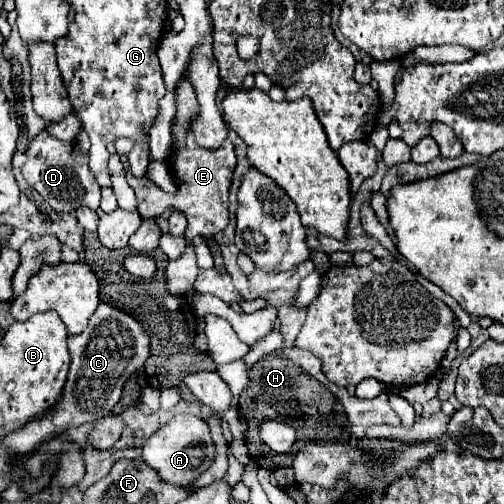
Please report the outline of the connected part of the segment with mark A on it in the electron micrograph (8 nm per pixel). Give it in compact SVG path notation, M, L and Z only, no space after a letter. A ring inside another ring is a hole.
M178 414L168 424L158 428L142 448L142 460L152 466L162 480L188 486L196 480L216 458L216 444L212 440L206 420L192 414Z

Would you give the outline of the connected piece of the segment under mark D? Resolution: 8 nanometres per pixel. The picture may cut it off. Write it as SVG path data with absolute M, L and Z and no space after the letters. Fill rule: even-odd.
M42 132L30 142L26 154L28 162L22 166L22 176L52 206L52 210L56 210L58 214L72 214L74 210L78 210L78 206L88 206L92 210L98 208L98 182L88 168L88 156L80 154L76 144L60 142L48 136L48 132Z

